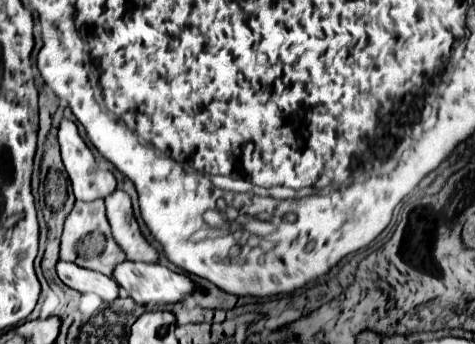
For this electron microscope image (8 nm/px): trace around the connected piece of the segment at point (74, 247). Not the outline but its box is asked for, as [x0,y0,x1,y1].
[60,199,126,275]

